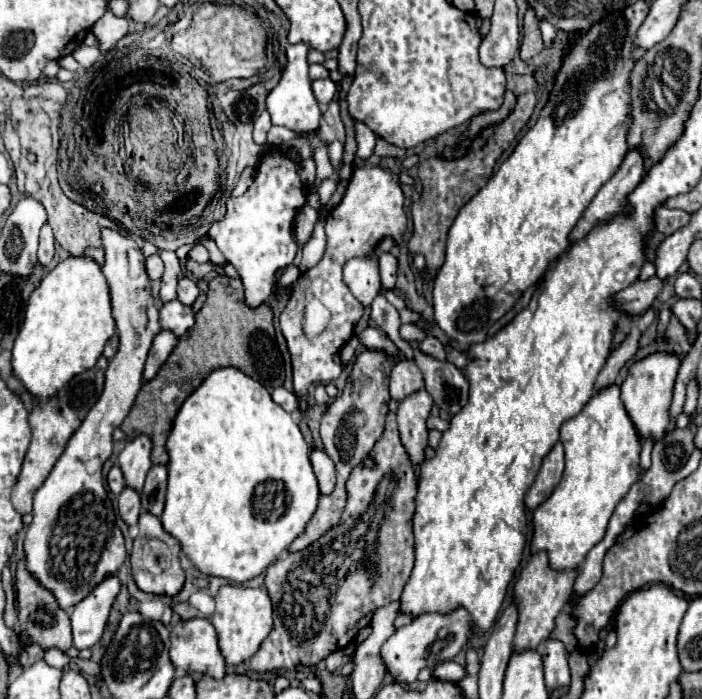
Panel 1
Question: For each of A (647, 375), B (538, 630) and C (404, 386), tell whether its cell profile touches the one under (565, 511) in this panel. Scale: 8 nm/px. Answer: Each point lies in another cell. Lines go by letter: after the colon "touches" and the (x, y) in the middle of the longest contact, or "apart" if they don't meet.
A: touches (629, 415)
B: touches (549, 564)
C: apart

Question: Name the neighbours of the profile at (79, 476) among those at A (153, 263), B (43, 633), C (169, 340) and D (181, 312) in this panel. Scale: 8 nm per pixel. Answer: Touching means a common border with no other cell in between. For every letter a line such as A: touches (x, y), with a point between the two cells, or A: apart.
A: touches (145, 269)
B: touches (44, 587)
C: touches (147, 356)
D: touches (157, 319)

